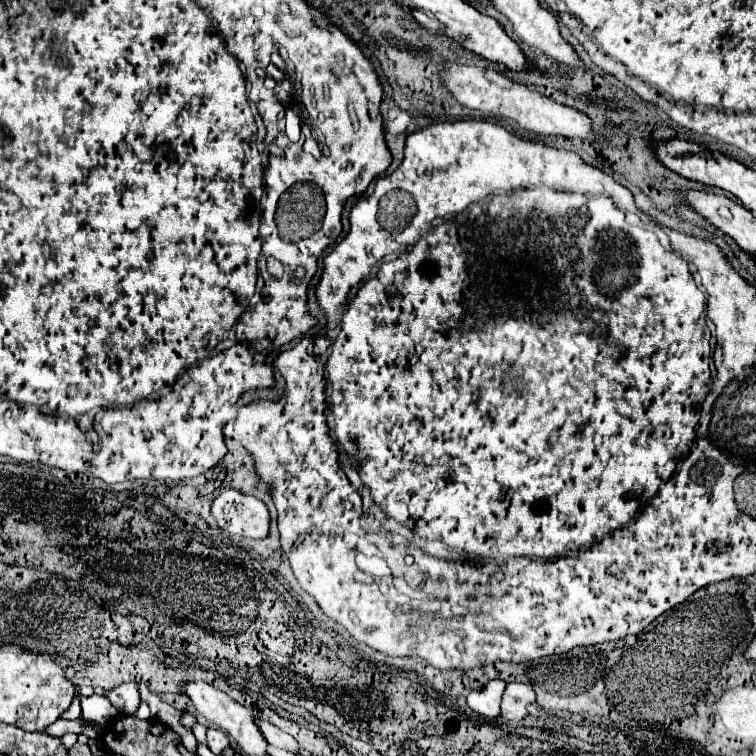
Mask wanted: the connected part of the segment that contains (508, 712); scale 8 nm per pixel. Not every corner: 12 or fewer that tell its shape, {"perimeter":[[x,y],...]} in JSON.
{"perimeter":[[508,683],[502,717],[522,721],[536,701],[530,685]]}

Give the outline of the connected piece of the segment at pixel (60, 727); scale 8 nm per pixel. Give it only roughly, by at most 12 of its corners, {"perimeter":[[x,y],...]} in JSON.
{"perimeter":[[64,719],[46,727],[48,735],[62,737],[66,733],[80,733],[78,721]]}

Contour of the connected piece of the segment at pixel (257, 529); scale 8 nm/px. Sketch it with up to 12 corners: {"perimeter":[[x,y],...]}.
{"perimeter":[[236,489],[212,501],[212,517],[228,535],[268,535],[266,505]]}

